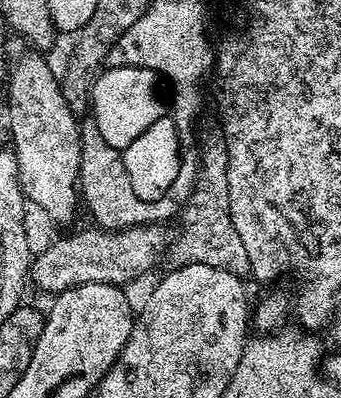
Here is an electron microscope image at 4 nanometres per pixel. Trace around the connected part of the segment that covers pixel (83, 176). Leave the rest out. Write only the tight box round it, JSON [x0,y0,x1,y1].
[78,118,200,229]

